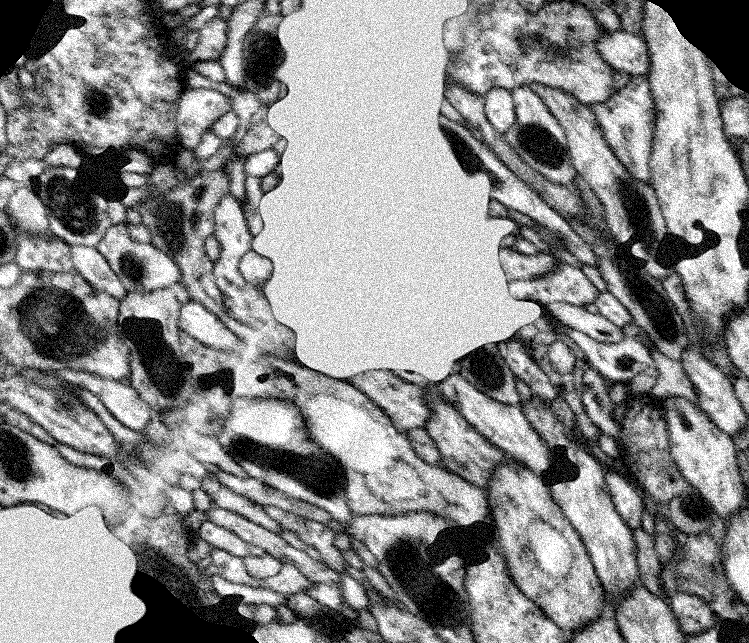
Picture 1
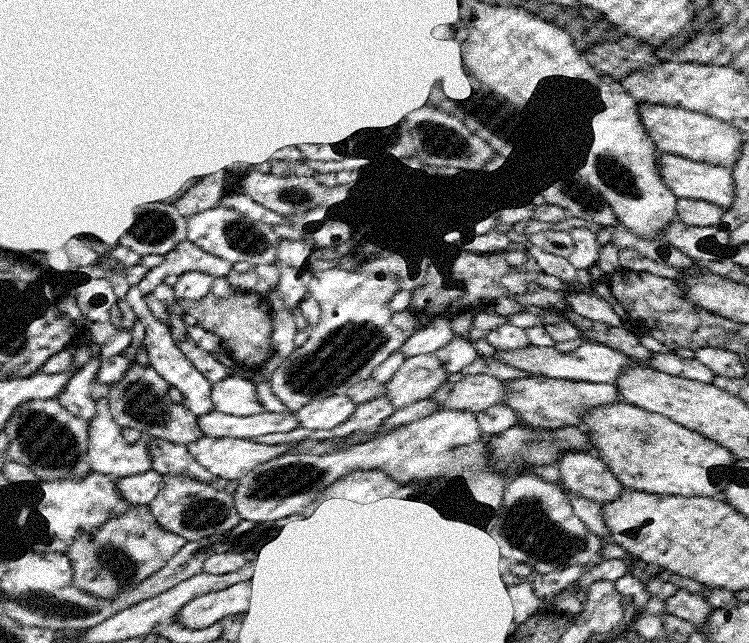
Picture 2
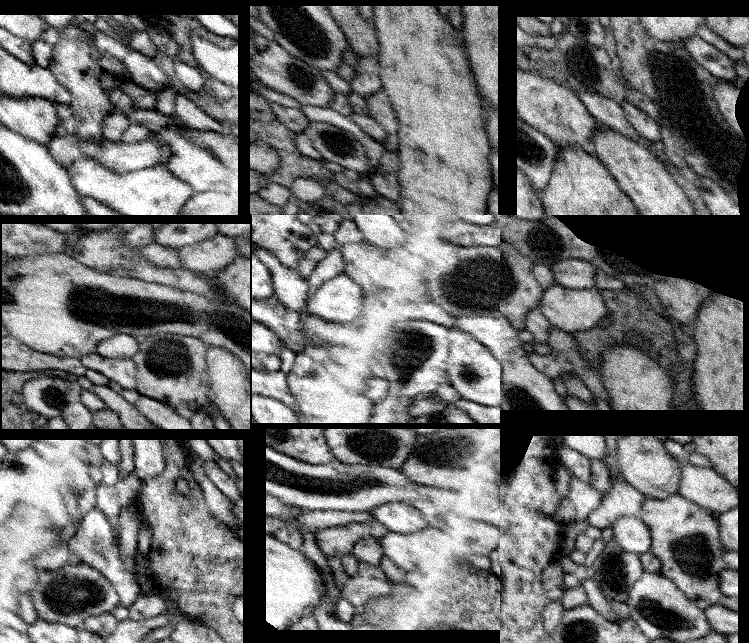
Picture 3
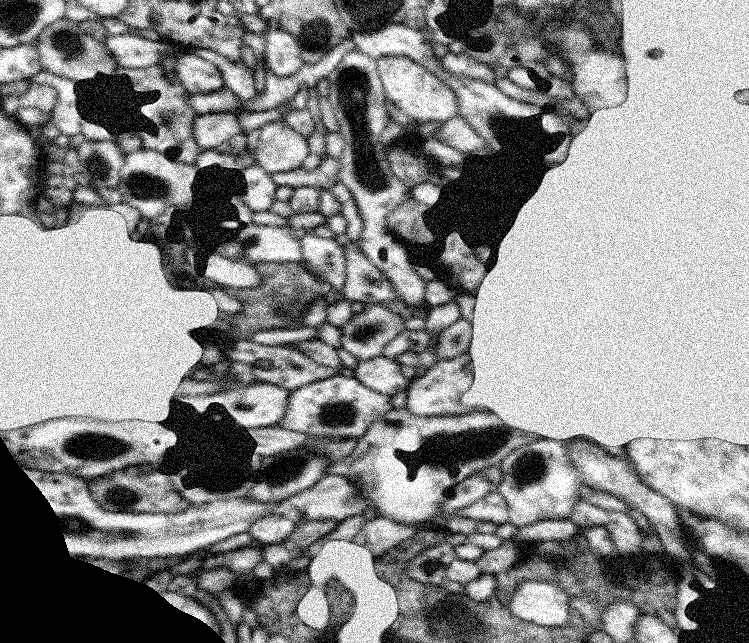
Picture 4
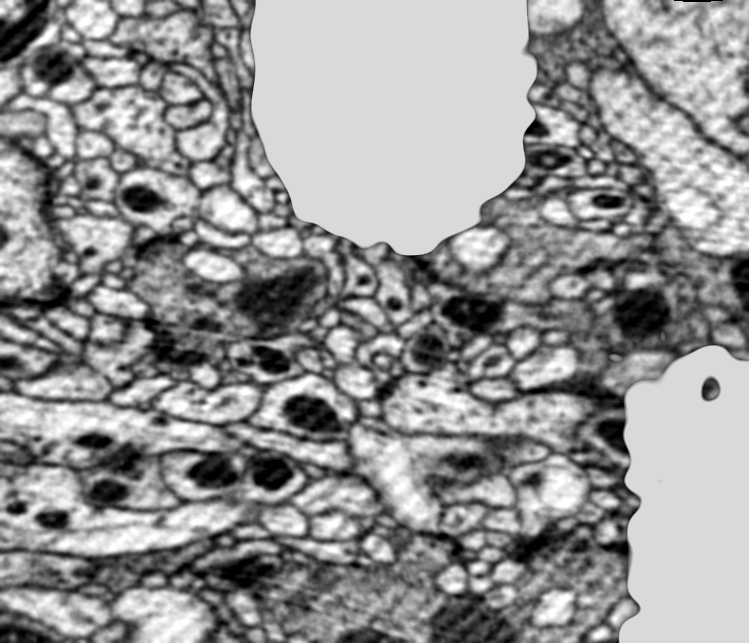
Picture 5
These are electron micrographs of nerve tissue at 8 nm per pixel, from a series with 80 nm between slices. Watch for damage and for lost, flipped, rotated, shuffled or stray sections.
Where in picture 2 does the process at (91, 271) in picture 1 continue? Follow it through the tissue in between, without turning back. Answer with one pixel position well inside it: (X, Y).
(142, 489)

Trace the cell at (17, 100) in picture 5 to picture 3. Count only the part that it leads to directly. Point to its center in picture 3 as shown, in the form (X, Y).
(621, 501)

